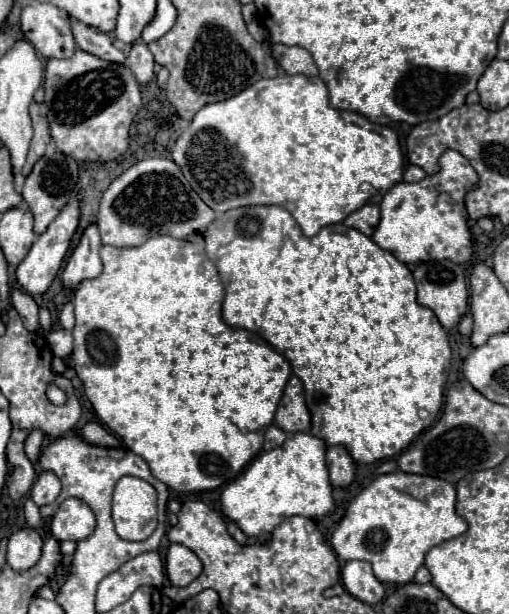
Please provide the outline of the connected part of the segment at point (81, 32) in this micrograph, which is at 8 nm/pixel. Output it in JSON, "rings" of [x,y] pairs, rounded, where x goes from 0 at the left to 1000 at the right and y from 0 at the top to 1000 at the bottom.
{"rings":[[[139,31],[139,37],[143,37],[143,57],[151,64],[155,80],[163,80],[163,83],[171,83],[171,86],[179,86],[194,96],[206,96],[206,99],[226,99],[226,103],[246,99],[242,83],[234,83],[218,70],[214,57],[206,57],[202,50],[191,50],[183,44],[171,44],[171,41],[163,41],[159,34],[147,34],[147,31]]]}

